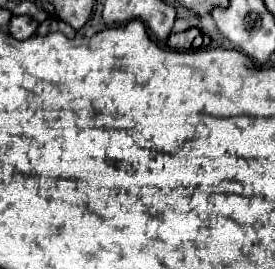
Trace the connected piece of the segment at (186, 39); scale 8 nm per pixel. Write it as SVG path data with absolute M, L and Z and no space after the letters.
M193 27L189 31L183 31L183 33L175 33L175 35L169 35L167 39L167 45L171 49L179 49L179 51L187 51L187 49L193 49L193 39L199 35L199 29Z

